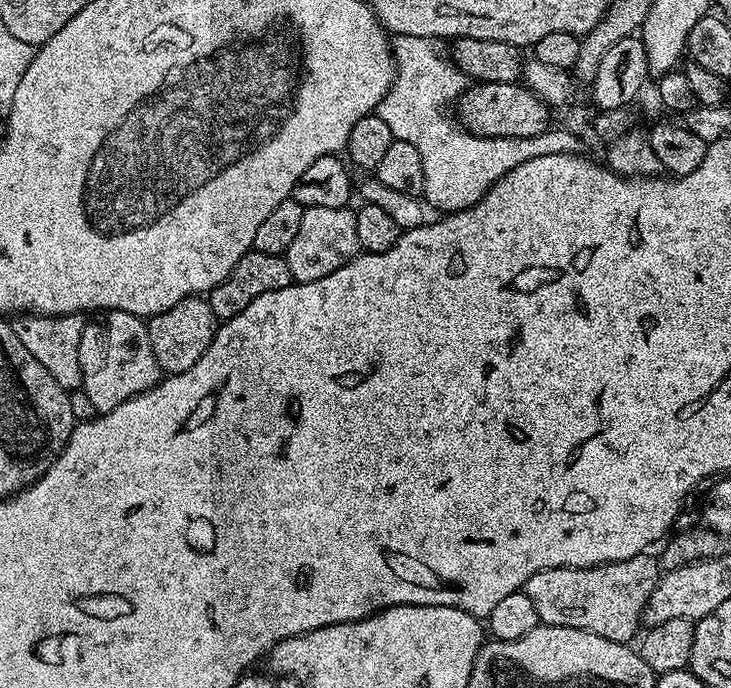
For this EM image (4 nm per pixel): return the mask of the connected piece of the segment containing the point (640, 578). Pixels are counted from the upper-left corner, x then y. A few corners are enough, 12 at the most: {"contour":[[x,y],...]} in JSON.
{"contour":[[641,554],[542,570],[541,624],[628,644],[661,575]]}

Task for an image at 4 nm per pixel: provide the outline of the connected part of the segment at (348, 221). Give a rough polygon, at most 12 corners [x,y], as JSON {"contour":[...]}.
{"contour":[[351,207],[305,208],[286,259],[318,282],[360,251]]}

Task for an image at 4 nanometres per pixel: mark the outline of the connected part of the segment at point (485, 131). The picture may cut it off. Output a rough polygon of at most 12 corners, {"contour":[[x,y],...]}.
{"contour":[[520,82],[473,83],[454,112],[486,138],[534,138],[548,103]]}

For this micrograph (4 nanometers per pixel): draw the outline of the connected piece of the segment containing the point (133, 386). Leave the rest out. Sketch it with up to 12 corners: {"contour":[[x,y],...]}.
{"contour":[[107,313],[82,385],[97,414],[162,379],[145,317]]}

